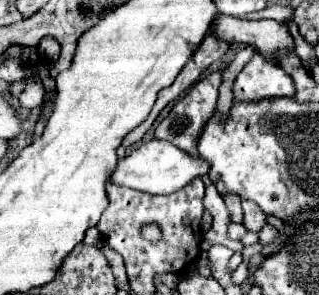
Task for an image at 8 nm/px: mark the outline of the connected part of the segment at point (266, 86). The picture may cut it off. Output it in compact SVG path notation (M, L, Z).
M255 54L233 82L233 102L259 102L265 98L291 96L293 82L281 66Z

